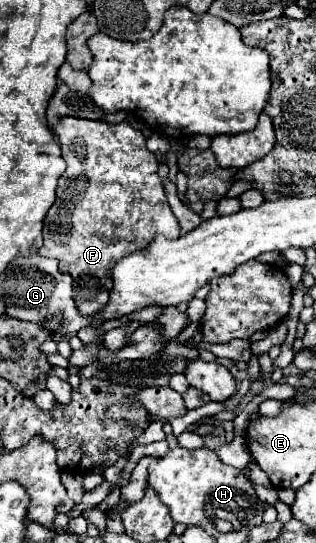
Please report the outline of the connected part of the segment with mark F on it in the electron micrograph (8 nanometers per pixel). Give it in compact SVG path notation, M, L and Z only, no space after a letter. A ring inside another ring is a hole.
M67 116L67 118L61 118L59 124L53 128L53 132L57 134L59 138L59 144L61 144L61 150L63 150L63 158L65 158L65 172L63 176L59 178L59 186L57 186L57 200L55 204L49 208L47 216L45 216L45 226L43 226L43 246L39 248L39 254L41 256L49 256L49 258L57 258L59 260L59 269L61 272L67 272L73 276L73 298L75 298L75 304L79 308L81 314L85 316L93 316L97 314L109 300L109 292L111 292L111 286L113 286L113 280L111 280L111 270L115 266L117 260L137 252L137 250L143 250L145 246L149 246L149 242L155 238L155 234L163 234L167 238L179 238L181 232L179 232L179 222L177 218L173 216L171 208L169 208L169 202L167 202L167 196L165 196L165 190L163 190L163 182L159 180L157 176L157 160L155 156L147 150L145 146L145 136L135 130L129 122L119 122L119 124L109 124L109 122L99 122L99 120L81 120L81 118L73 118L73 116Z

